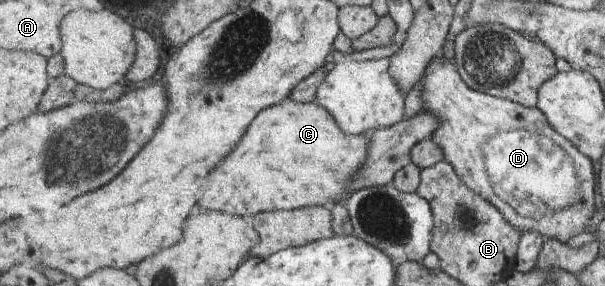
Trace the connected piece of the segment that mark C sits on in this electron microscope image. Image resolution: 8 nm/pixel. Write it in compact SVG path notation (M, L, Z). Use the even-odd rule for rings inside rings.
M289 96L253 119L253 128L237 152L209 174L201 206L251 219L264 212L331 207L347 201L353 194L350 185L368 162L371 135L350 135L317 100L302 103Z

